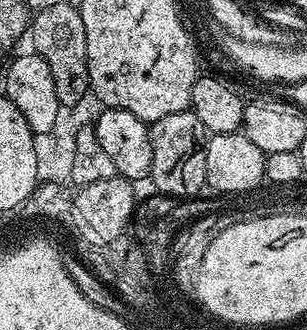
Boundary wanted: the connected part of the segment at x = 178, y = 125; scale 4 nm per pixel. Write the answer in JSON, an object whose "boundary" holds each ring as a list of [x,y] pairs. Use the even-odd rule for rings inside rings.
{"boundary":[[[193,110],[176,112],[172,116],[164,116],[156,120],[150,126],[150,139],[152,140],[152,168],[149,181],[154,181],[153,189],[159,194],[169,194],[171,198],[183,200],[193,199],[198,196],[206,186],[206,140],[208,131],[204,124],[200,124],[200,116],[196,116]]]}

